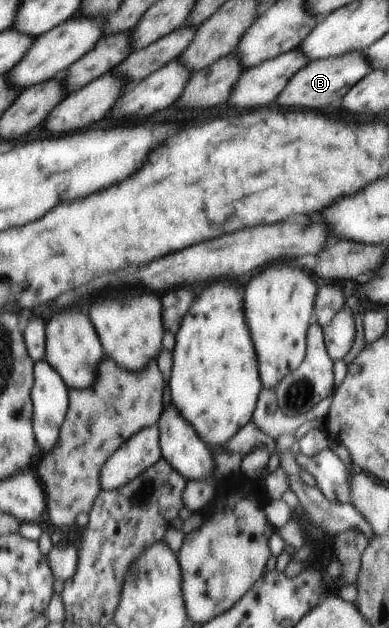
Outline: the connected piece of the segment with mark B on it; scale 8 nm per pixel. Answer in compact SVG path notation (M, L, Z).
M361 50L345 52L337 57L313 60L289 80L288 85L278 95L277 103L289 109L297 107L297 109L313 109L313 111L323 111L325 105L325 113L331 113L339 109L348 91L372 71L372 63Z

